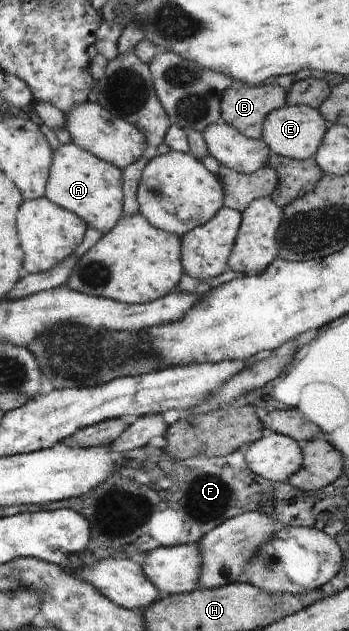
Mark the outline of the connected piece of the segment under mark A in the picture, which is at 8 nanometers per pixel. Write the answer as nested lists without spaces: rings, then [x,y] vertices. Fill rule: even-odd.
[[[73,142],[68,145],[61,144],[53,151],[45,197],[58,207],[75,213],[88,228],[105,234],[122,218],[123,174],[118,167],[95,157],[90,151],[80,149]]]

